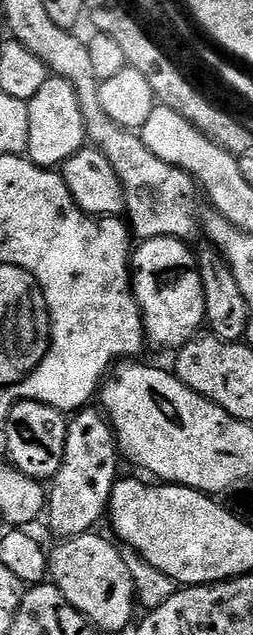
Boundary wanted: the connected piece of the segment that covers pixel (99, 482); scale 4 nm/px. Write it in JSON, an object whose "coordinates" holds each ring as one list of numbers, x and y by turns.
{"coordinates":[[86,407,75,412,69,418,66,430,68,439,64,443,64,463,60,463,60,471,48,485,48,524,53,536,58,539,79,537,91,532,98,520,107,516,110,508,110,496,114,485,120,479,118,473,118,461,120,462,120,450,118,440,114,434,114,428,106,414,98,407]]}

